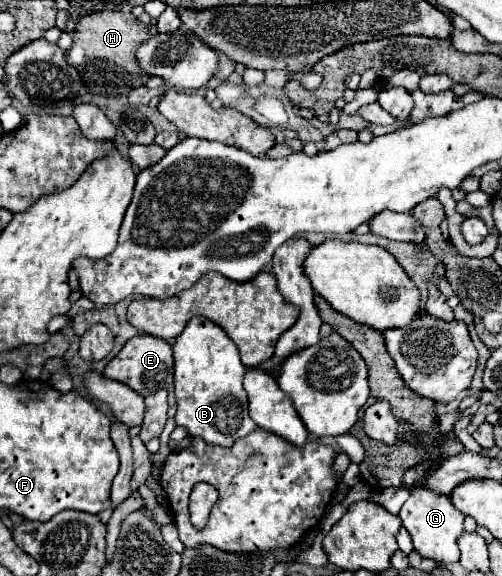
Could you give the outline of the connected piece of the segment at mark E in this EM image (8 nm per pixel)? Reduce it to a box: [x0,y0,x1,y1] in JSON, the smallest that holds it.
[104,334,174,396]

